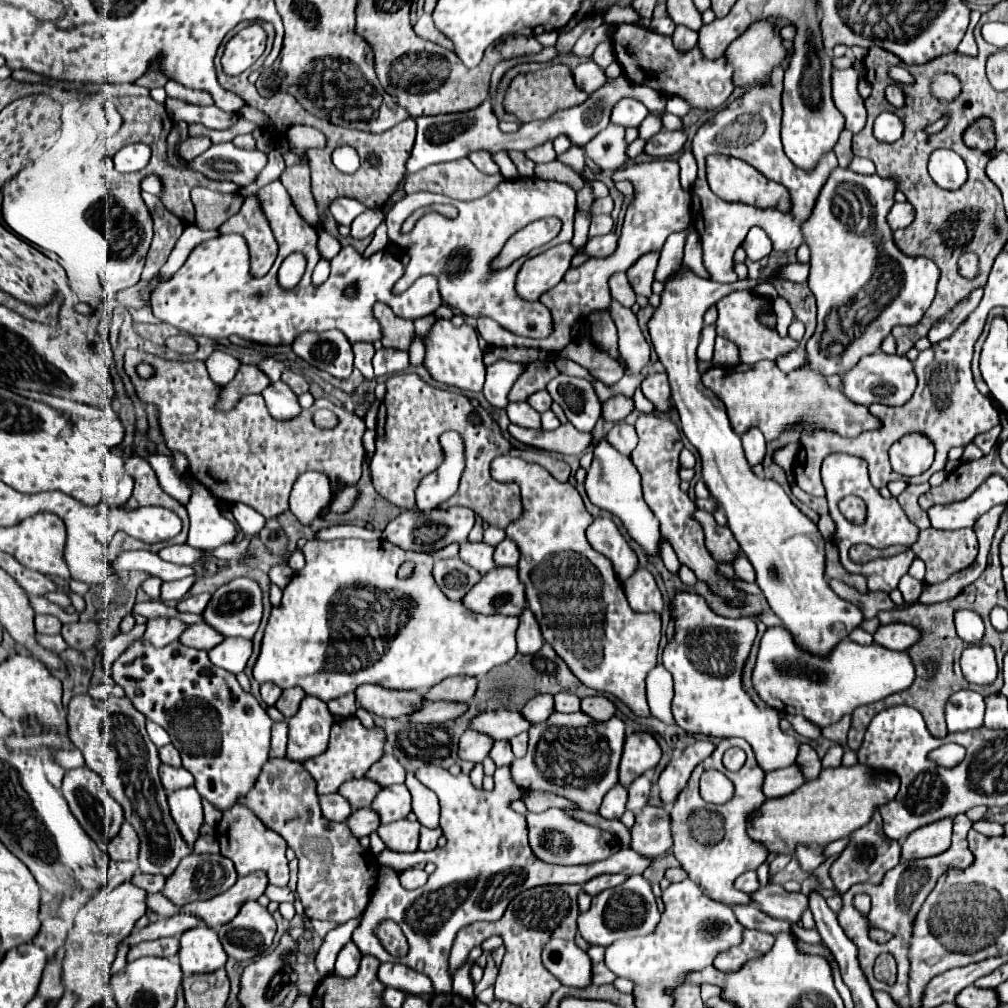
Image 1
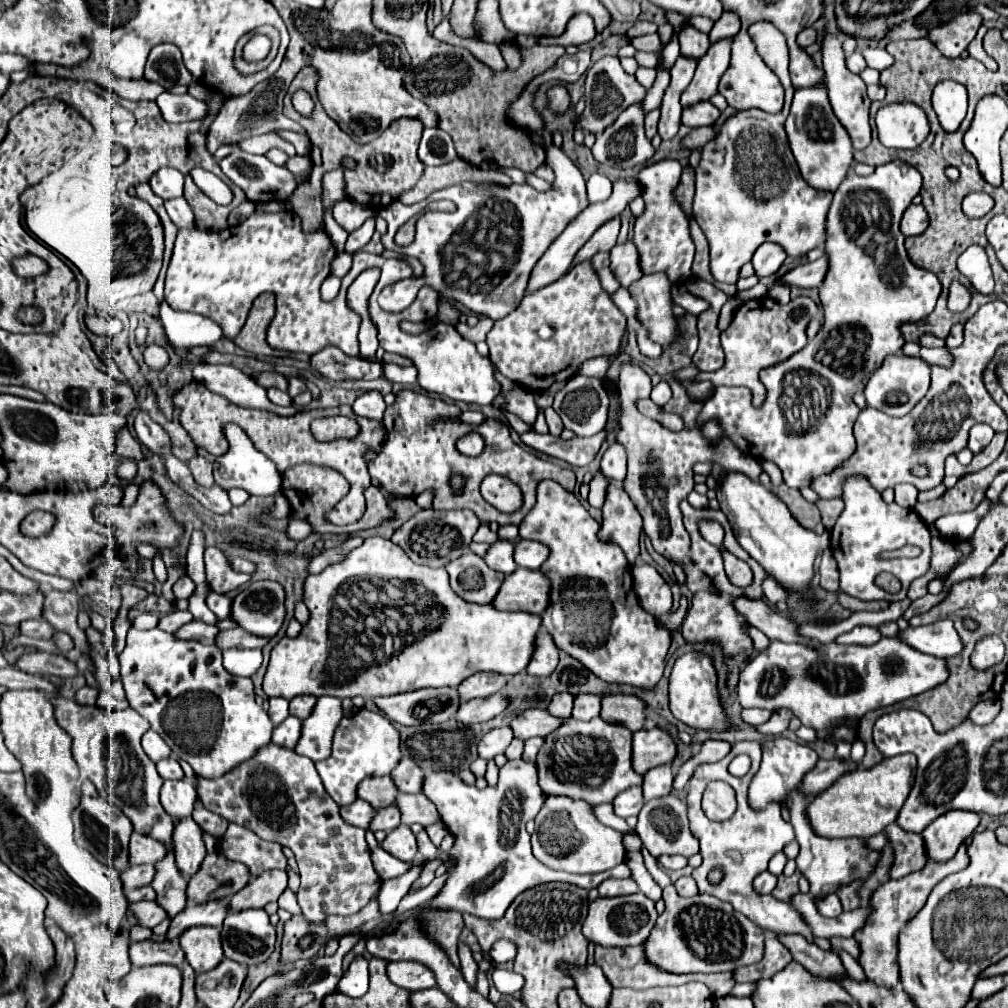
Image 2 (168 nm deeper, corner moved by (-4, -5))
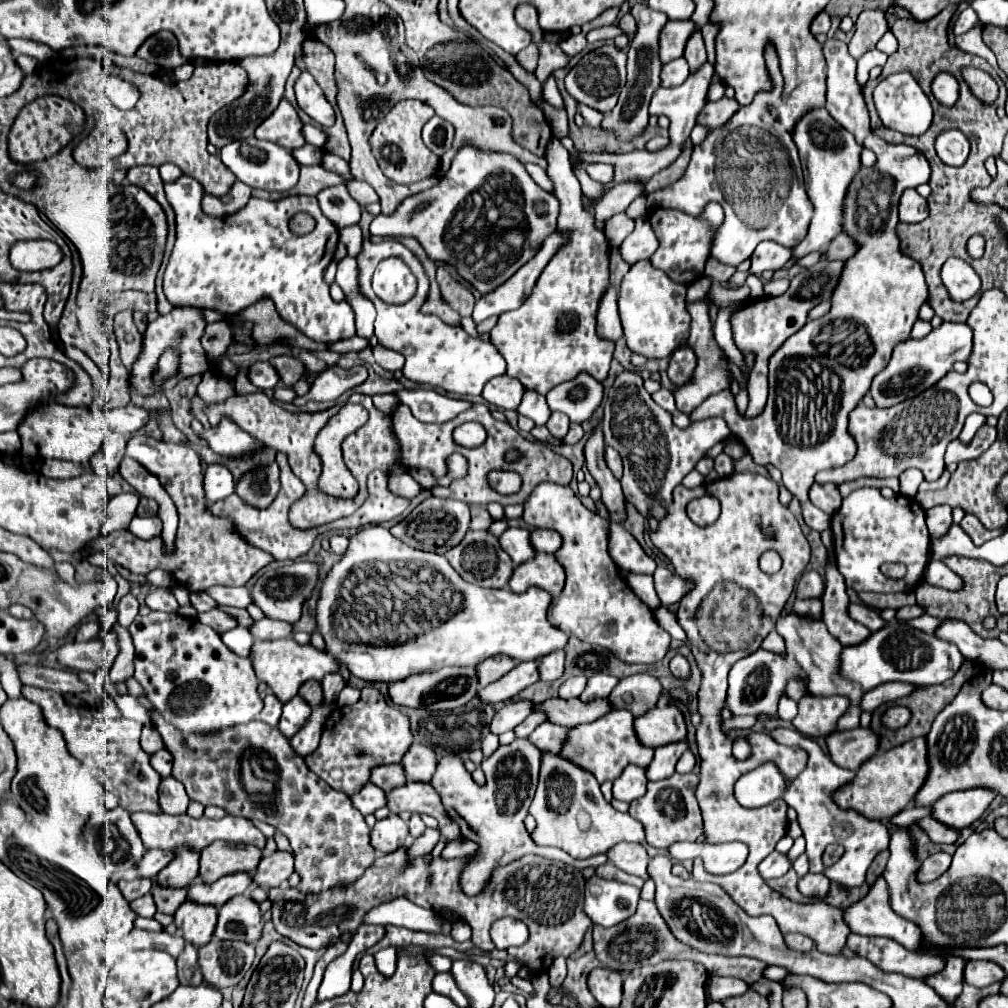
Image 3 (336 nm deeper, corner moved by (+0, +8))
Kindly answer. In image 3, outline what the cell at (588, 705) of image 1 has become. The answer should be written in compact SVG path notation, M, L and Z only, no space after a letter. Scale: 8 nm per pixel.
M640 673L640 675L630 675L626 679L620 679L620 683L612 689L608 701L614 709L626 709L634 717L640 717L656 705L660 693L662 687L658 679Z

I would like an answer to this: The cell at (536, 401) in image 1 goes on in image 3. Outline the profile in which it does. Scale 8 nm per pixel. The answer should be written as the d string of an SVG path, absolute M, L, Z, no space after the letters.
M552 411L550 419L548 419L548 423L546 423L548 431L552 433L552 437L558 437L558 439L566 437L566 433L568 433L568 425L570 425L570 419L568 419L566 415L558 413L558 411Z

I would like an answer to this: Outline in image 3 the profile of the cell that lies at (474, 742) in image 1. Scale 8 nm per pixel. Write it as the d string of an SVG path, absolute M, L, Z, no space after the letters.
M512 701L504 705L490 723L490 733L502 735L506 731L512 731L518 723L522 723L532 713L534 703L532 701Z

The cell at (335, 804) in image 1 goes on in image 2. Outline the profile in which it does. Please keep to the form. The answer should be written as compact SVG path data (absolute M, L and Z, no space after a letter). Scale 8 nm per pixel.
M356 800L356 802L352 802L352 804L348 804L348 806L342 806L340 808L340 814L342 814L342 818L348 822L348 824L354 824L354 826L358 826L358 828L364 828L364 830L368 830L368 826L370 826L370 820L374 818L374 808L366 802L366 800Z

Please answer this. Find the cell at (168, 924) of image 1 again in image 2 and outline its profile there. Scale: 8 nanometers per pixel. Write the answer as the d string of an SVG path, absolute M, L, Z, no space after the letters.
M210 900L206 904L188 904L180 914L172 918L170 932L174 932L176 938L190 926L222 926L222 920L228 916L228 912L228 904L220 900Z

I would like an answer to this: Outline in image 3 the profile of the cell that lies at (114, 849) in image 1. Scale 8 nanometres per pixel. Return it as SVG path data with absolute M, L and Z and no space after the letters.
M132 813L132 823L144 843L146 849L176 849L178 845L192 845L194 851L200 851L202 847L210 845L216 839L222 839L226 843L242 843L242 845L254 845L258 849L264 849L266 845L266 837L258 831L258 827L254 827L252 821L242 819L242 817L234 817L234 815L226 815L224 819L192 819L188 815L166 815L166 813Z

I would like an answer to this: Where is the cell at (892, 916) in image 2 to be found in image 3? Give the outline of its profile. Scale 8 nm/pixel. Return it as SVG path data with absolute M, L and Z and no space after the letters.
M938 851L938 853L932 853L930 857L926 857L916 873L916 879L920 883L928 883L928 881L934 881L938 879L938 875L942 875L948 867L950 867L950 861L952 861L952 855L946 853L946 851Z

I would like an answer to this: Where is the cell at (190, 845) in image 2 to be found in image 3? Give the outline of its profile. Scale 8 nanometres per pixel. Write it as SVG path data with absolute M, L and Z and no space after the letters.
M190 847L174 849L174 859L158 873L158 883L170 887L184 887L198 875L200 855Z

